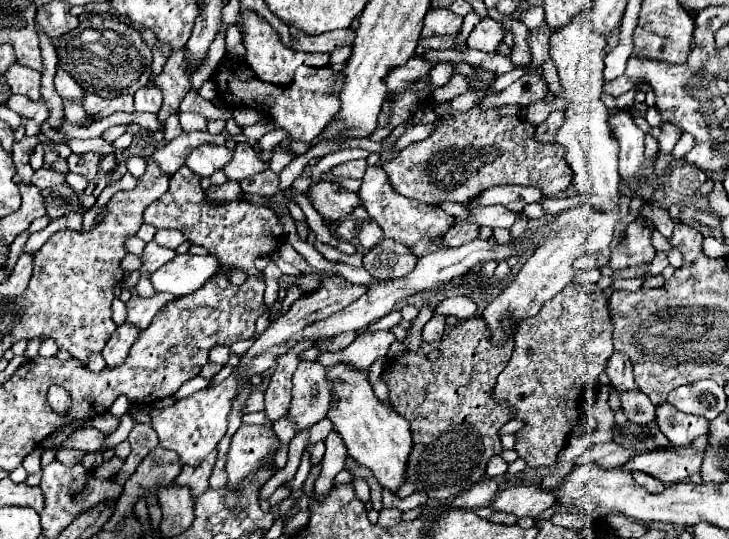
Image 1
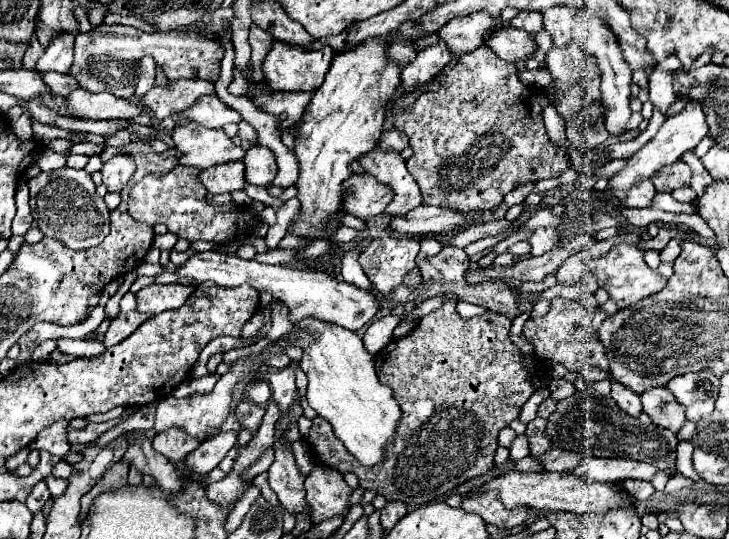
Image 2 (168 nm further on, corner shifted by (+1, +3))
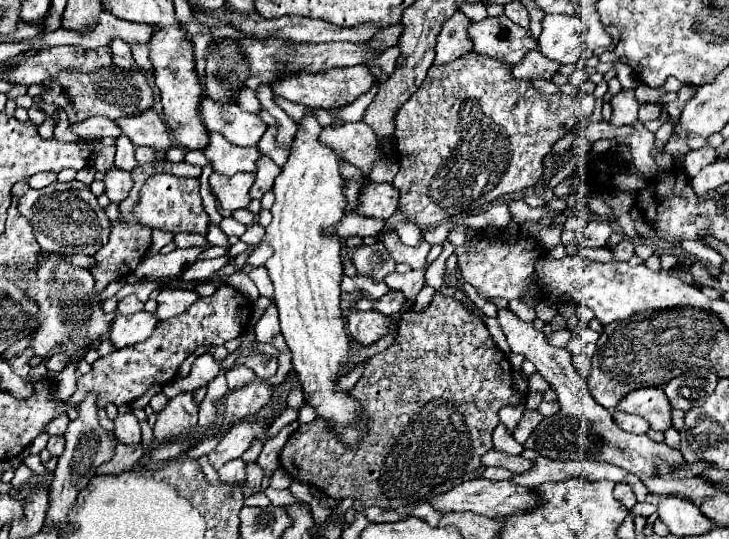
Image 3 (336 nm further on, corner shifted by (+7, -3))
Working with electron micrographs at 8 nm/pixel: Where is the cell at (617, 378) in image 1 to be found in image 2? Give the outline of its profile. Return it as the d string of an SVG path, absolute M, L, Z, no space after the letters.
M611 381L611 397L629 415L637 415L641 411L641 395L635 393L635 391L631 391L629 387L623 387L621 383Z

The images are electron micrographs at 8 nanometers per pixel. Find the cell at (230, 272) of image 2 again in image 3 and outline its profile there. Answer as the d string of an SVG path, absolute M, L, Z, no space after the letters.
M351 309L347 329L349 329L353 341L363 347L371 347L385 335L395 335L395 331L391 327L391 317L381 315L373 309L365 311L365 313Z

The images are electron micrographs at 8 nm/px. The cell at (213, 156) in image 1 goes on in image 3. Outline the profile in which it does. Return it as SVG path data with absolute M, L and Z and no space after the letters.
M217 173L209 175L211 191L219 199L221 207L227 211L247 209L247 205L251 203L249 189L251 189L253 181L255 181L253 173L237 173L233 177L217 175Z

